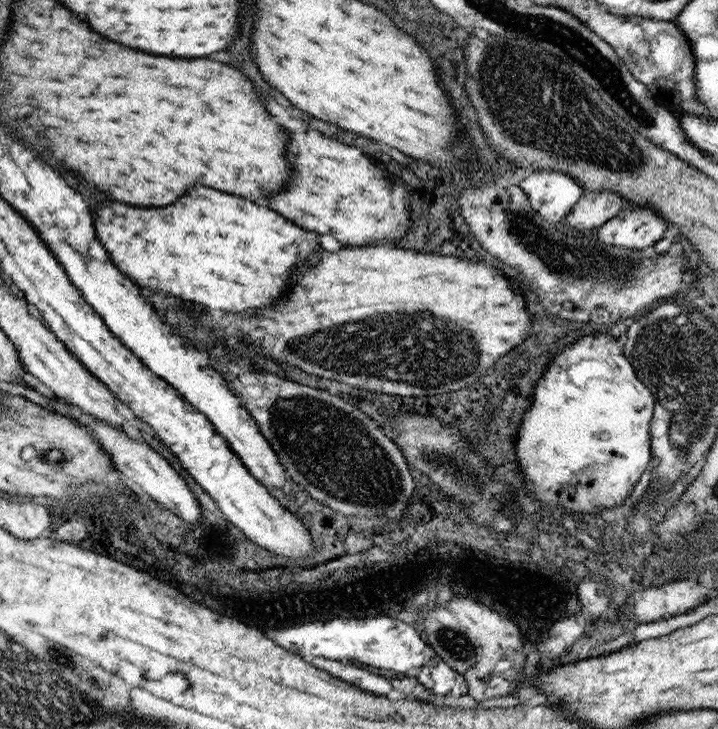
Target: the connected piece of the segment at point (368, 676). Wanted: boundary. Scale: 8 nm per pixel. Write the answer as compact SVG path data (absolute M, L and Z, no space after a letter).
M315 657L310 664L321 671L325 671L331 677L339 679L343 683L351 685L351 687L359 688L365 693L371 693L371 695L385 696L392 690L390 682L385 678L361 669L358 664L336 661L325 657Z

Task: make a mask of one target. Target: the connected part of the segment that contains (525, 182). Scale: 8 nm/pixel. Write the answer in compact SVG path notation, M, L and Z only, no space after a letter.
M537 169L515 182L527 194L531 211L548 223L561 222L585 194L574 179L554 169Z

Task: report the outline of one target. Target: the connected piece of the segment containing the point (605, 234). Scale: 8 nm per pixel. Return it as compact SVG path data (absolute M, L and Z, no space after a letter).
M639 204L639 207L622 209L611 220L601 223L595 230L595 239L605 246L621 246L635 250L652 247L662 238L669 225L663 221L651 207Z

